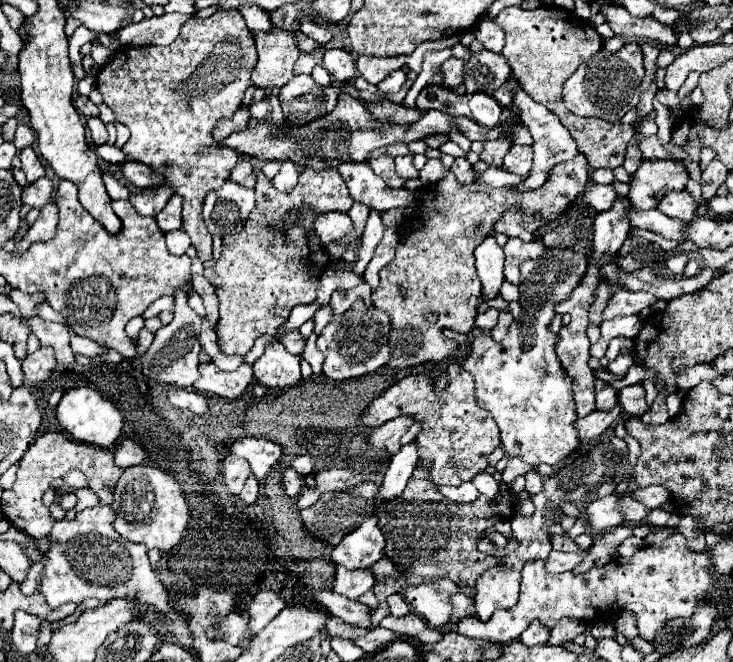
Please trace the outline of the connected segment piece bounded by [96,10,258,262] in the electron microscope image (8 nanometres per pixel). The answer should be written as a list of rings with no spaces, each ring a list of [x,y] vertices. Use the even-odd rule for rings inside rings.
[[[220,10],[206,20],[190,18],[180,28],[178,38],[168,46],[120,46],[114,52],[114,58],[108,60],[96,76],[96,86],[102,92],[106,106],[116,114],[116,120],[132,132],[122,152],[142,164],[148,164],[154,172],[164,174],[164,184],[174,186],[176,194],[184,198],[184,230],[190,234],[192,246],[198,250],[198,258],[202,262],[212,258],[212,236],[206,232],[206,226],[202,226],[200,216],[202,200],[210,190],[216,190],[228,180],[230,170],[238,162],[238,156],[228,148],[216,148],[212,130],[218,120],[232,118],[242,104],[244,92],[252,86],[250,72],[256,62],[258,54],[254,48],[254,38],[242,20],[242,14],[238,10]]]

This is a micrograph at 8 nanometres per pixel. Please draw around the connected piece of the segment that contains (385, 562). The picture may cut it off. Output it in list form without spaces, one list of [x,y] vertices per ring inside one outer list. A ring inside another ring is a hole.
[[[384,556],[382,560],[378,560],[378,562],[370,568],[370,572],[376,576],[376,582],[382,582],[384,576],[398,576],[396,566],[394,566],[386,556]]]

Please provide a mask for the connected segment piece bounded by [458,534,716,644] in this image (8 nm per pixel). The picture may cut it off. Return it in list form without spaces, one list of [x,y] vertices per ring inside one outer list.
[[[676,534],[668,536],[660,544],[644,546],[634,552],[632,558],[616,558],[602,568],[592,568],[586,574],[574,576],[572,572],[548,574],[542,560],[528,562],[522,570],[520,600],[514,608],[498,610],[484,624],[476,618],[466,618],[458,624],[458,632],[468,638],[480,638],[496,644],[508,644],[518,640],[532,620],[540,620],[552,628],[562,616],[572,616],[584,622],[596,622],[598,614],[610,614],[610,610],[630,608],[638,618],[638,630],[644,640],[654,640],[656,632],[670,618],[686,618],[694,606],[700,604],[714,588],[716,576],[712,574],[710,554],[692,552],[684,544],[676,544]]]

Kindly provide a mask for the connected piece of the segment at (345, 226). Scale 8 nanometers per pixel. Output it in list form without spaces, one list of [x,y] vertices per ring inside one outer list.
[[[324,212],[314,220],[312,228],[322,246],[328,246],[352,230],[352,220],[344,212]]]

